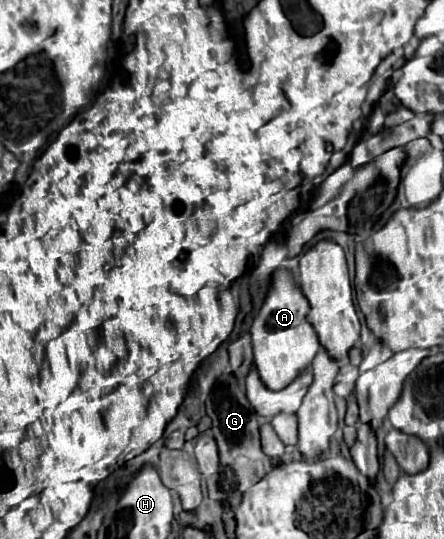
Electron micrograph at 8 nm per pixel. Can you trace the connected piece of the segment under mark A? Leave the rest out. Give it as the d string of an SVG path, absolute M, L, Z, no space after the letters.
M277 269L273 273L273 285L267 293L267 299L251 325L255 367L263 385L271 391L281 391L293 383L295 377L313 363L315 355L321 349L313 327L305 321L307 311L309 303L301 289L295 285L291 273L287 269Z

